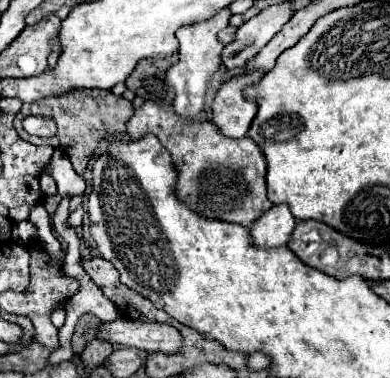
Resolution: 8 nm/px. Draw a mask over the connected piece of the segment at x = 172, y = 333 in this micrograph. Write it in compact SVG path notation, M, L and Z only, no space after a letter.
M120 317L112 323L104 323L98 329L98 335L110 343L120 343L146 353L176 353L182 347L182 335L178 335L178 329L164 323L142 323Z

